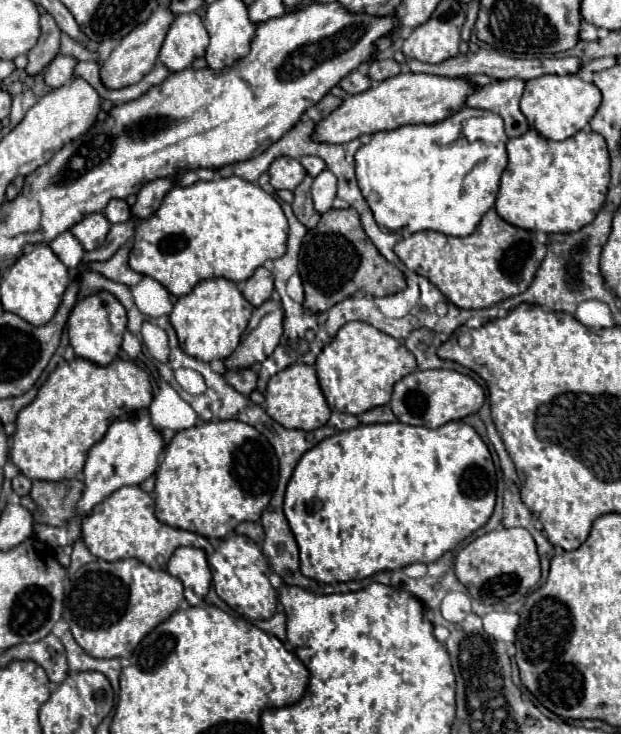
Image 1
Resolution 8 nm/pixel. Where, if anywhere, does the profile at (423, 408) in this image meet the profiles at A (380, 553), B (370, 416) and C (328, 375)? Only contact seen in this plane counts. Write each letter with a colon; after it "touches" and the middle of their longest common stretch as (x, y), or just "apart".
A: touches (428, 427)
B: touches (392, 412)
C: touches (397, 382)

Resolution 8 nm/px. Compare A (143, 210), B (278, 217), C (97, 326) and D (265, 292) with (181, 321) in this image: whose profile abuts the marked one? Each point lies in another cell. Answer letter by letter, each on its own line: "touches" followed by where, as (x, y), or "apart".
A: apart
B: touches (205, 279)
C: apart
D: touches (246, 299)

